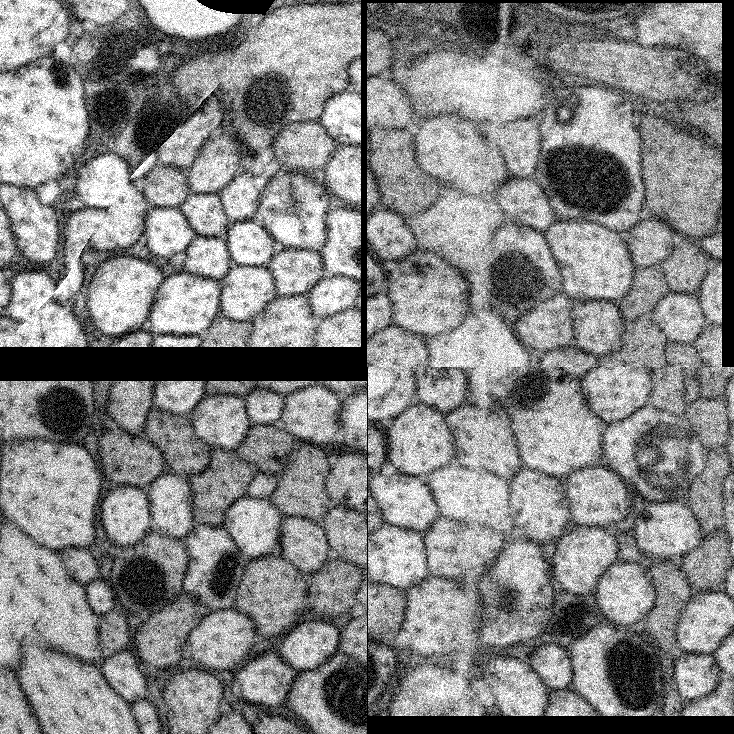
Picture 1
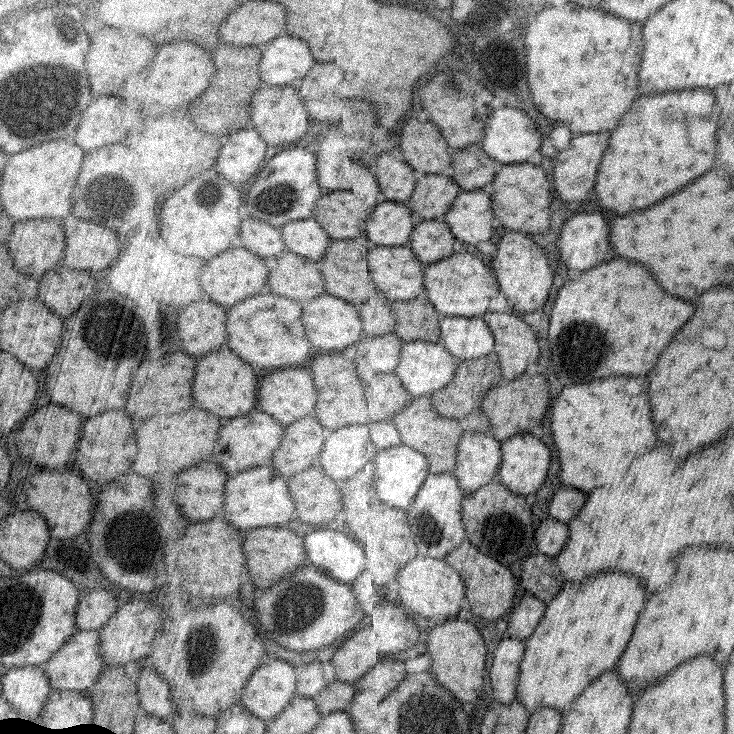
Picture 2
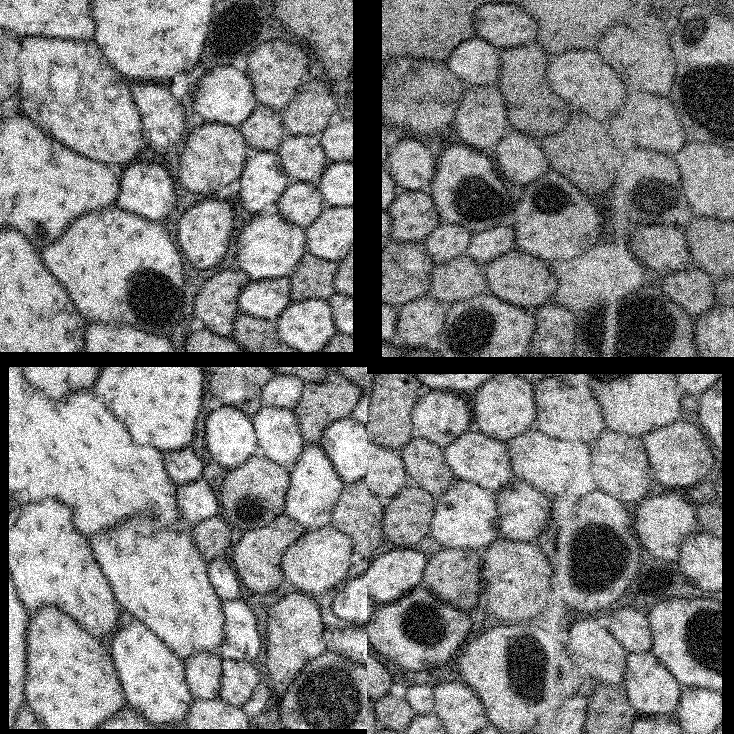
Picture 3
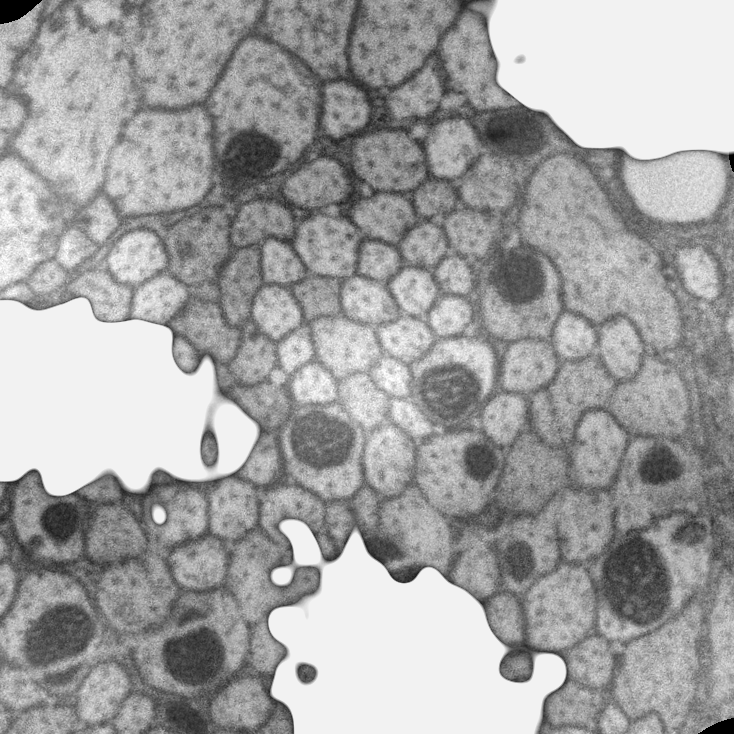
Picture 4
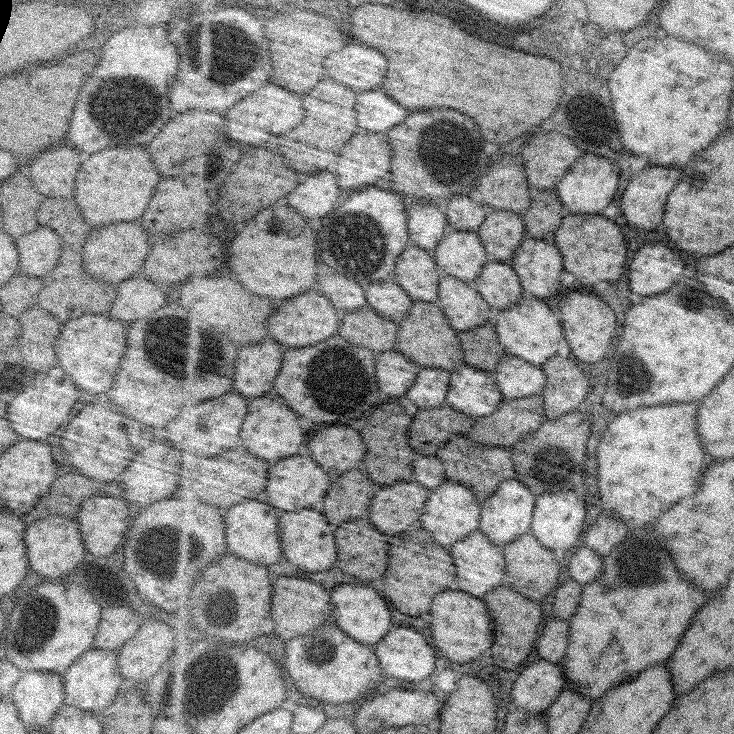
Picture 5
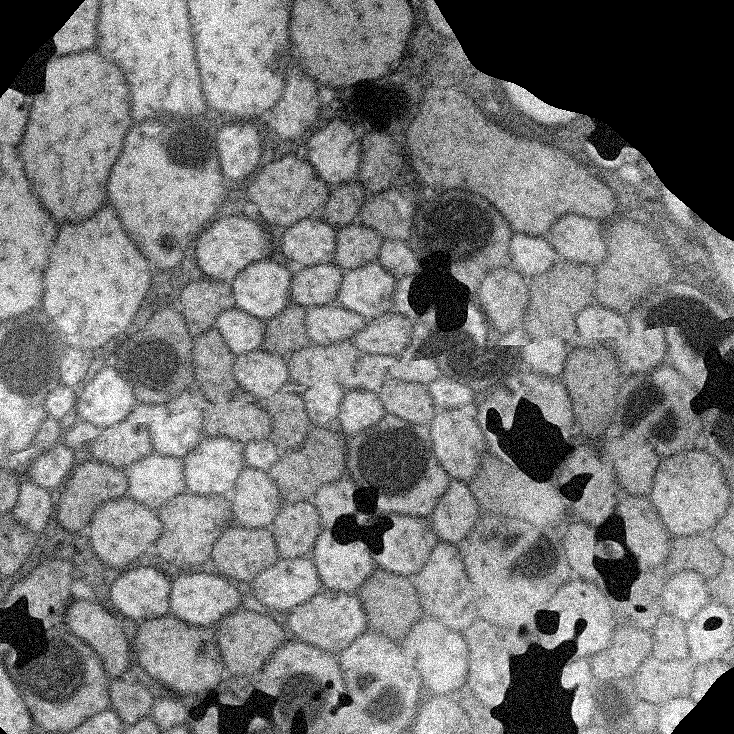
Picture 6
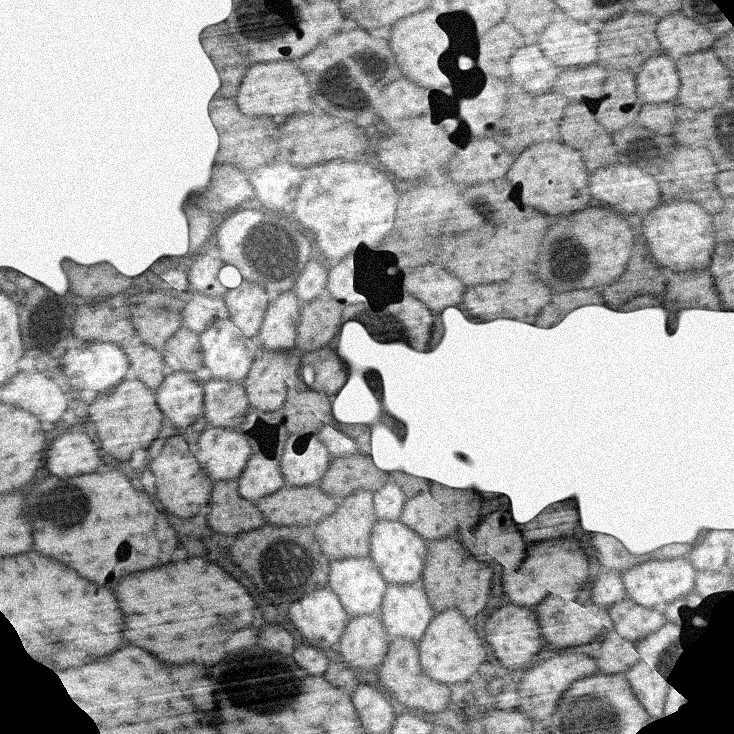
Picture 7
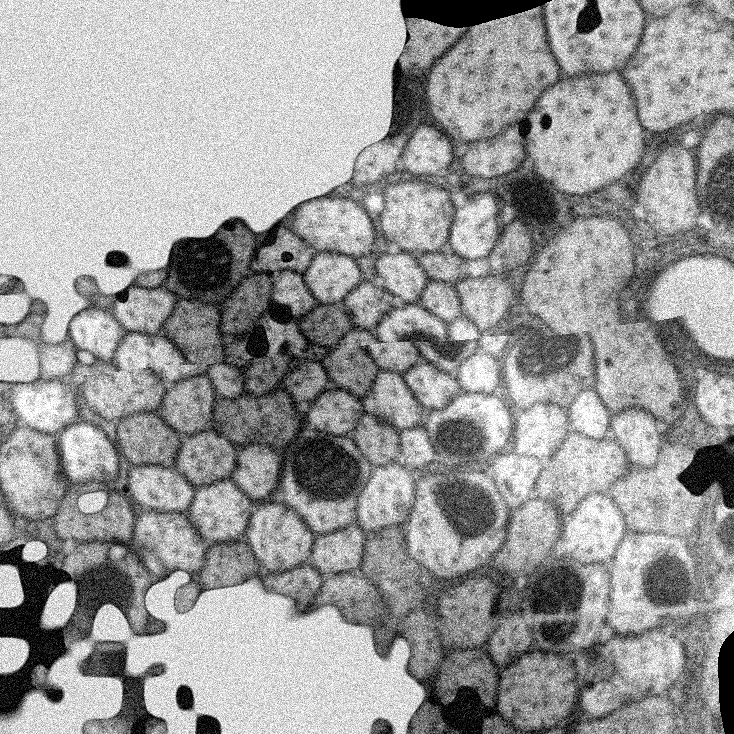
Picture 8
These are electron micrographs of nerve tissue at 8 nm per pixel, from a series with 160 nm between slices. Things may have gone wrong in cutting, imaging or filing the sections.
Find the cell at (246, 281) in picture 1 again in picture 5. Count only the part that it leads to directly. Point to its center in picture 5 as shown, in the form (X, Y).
(465, 308)

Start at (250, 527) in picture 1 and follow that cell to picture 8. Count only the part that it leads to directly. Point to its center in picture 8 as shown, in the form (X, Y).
(145, 360)

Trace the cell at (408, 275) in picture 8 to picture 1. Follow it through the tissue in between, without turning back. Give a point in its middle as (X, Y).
(168, 234)

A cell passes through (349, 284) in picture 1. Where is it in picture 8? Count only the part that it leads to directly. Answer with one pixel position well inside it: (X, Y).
(390, 399)

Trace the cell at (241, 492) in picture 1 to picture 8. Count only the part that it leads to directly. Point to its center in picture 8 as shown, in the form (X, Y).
(194, 327)

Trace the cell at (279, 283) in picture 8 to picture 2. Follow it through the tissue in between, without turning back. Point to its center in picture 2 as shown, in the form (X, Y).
(470, 337)

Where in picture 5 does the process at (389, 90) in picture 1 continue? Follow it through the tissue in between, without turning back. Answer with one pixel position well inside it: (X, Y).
(357, 66)

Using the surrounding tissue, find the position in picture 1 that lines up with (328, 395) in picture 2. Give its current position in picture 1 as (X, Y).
(310, 484)

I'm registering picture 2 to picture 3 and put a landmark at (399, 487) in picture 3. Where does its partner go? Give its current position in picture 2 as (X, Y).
(335, 466)

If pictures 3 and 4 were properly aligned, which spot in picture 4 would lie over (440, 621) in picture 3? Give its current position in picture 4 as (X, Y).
(70, 541)

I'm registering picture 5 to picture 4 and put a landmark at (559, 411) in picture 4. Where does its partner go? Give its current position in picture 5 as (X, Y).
(303, 144)

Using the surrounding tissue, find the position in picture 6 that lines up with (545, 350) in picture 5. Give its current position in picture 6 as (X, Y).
(246, 295)

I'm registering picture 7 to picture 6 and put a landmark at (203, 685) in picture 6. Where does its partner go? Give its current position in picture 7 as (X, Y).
(586, 552)

